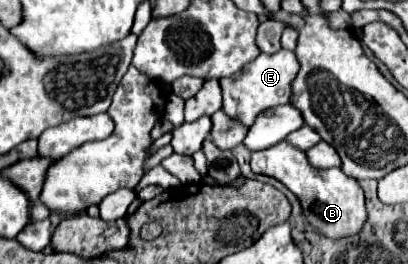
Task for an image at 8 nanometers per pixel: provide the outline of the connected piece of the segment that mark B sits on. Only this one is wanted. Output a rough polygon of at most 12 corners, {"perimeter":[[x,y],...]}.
{"perimeter":[[287,142],[253,152],[329,240],[357,236],[365,194],[341,168],[317,170]]}

